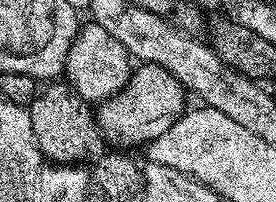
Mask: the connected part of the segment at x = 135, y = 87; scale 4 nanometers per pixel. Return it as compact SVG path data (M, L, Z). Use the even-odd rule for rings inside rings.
M141 62L133 69L128 82L114 96L95 107L96 124L113 147L140 146L153 142L170 128L185 112L186 91L182 83L166 68L153 62Z

